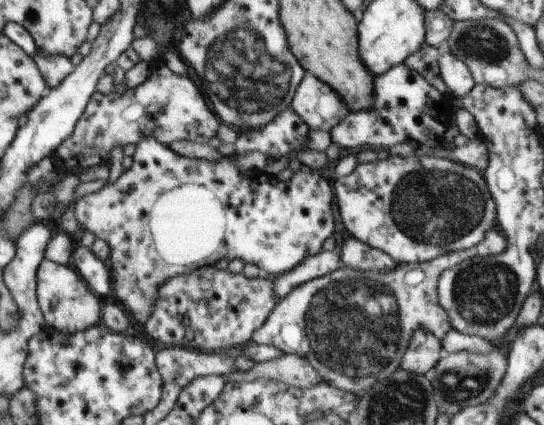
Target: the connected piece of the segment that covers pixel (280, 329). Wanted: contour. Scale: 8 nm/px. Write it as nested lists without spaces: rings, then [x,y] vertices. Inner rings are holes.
[[[495,226],[489,229],[483,240],[468,249],[451,251],[427,262],[398,263],[396,269],[379,272],[376,270],[355,270],[339,262],[339,268],[331,274],[317,277],[294,288],[280,300],[267,317],[261,328],[253,334],[251,341],[258,345],[273,345],[282,353],[305,357],[327,384],[354,393],[358,397],[377,380],[389,378],[400,368],[403,355],[410,345],[412,334],[417,329],[431,331],[440,341],[452,329],[448,314],[439,304],[438,280],[441,273],[461,261],[473,257],[489,257],[502,253],[508,245],[503,232]]]

